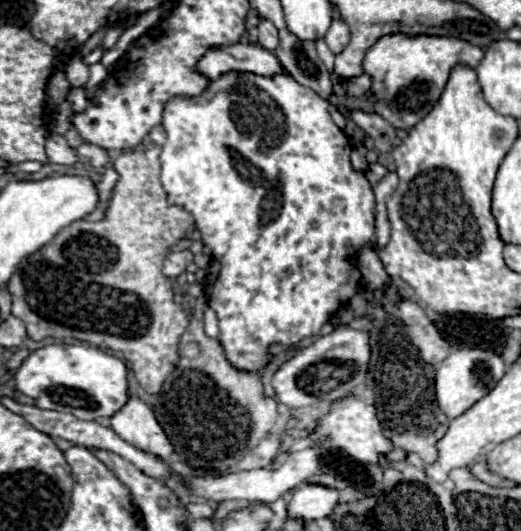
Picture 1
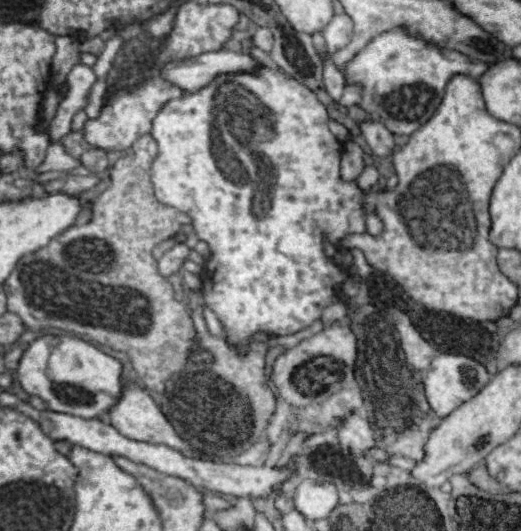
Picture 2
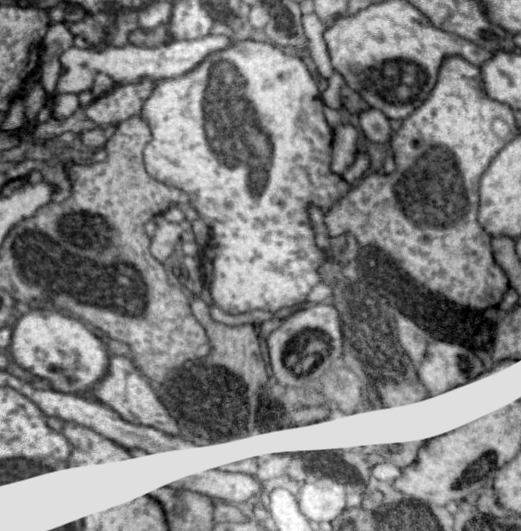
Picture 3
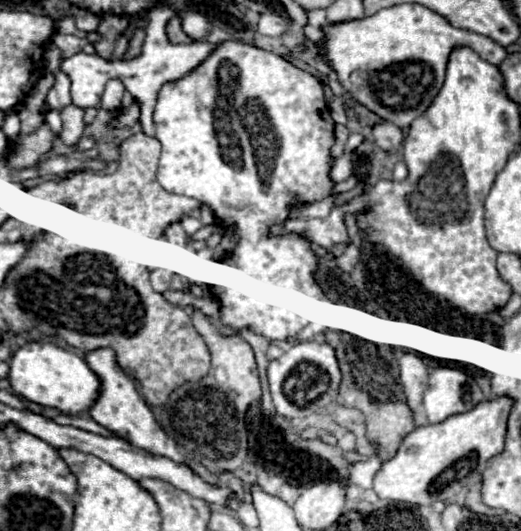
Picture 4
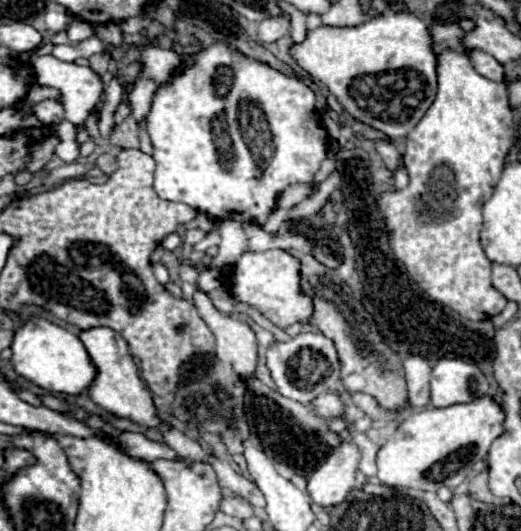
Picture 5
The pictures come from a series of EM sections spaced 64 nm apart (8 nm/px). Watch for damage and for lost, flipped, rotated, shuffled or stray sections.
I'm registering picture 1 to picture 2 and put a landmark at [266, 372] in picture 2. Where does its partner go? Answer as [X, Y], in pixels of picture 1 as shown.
[265, 375]

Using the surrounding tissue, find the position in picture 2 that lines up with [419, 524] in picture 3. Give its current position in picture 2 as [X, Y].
[414, 508]

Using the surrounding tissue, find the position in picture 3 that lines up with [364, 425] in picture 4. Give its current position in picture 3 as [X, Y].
[364, 390]

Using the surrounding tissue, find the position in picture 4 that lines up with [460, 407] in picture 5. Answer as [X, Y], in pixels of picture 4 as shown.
[455, 420]

